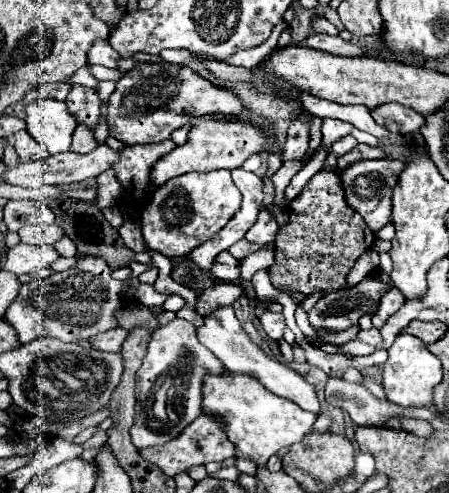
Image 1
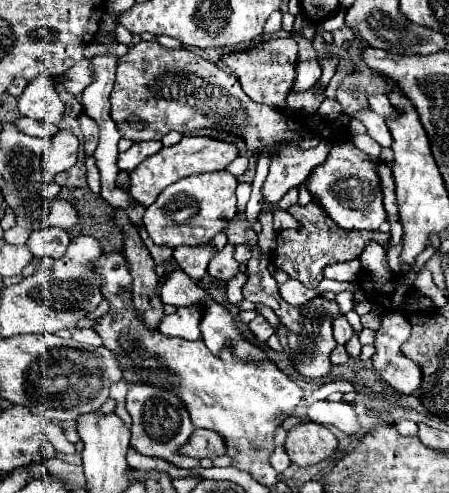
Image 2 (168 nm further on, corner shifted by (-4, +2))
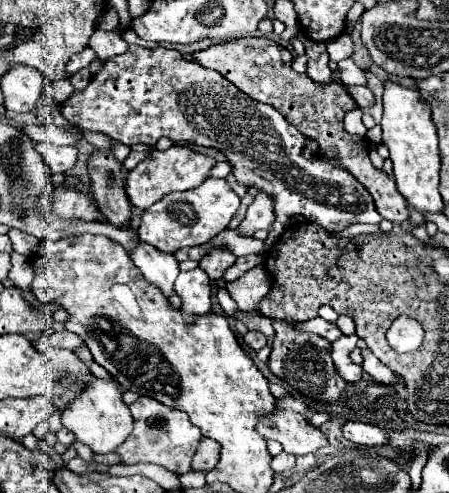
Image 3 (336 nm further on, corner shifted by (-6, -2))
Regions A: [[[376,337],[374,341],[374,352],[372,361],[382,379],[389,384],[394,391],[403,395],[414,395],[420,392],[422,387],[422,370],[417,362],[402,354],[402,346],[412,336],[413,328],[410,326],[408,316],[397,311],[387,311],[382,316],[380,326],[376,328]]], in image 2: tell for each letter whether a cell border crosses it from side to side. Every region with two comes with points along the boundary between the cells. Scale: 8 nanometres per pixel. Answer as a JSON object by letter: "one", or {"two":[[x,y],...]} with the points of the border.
{"A":"one"}

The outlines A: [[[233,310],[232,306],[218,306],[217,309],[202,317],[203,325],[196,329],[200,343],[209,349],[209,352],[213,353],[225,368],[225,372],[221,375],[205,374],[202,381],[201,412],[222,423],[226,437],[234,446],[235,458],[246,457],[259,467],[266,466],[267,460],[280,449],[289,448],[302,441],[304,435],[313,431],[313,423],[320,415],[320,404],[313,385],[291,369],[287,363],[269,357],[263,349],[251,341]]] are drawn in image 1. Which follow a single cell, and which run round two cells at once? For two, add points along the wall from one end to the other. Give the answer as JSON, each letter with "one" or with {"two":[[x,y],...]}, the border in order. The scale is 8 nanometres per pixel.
{"A":{"two":[[225,370],[250,375],[271,392],[288,398],[304,410],[317,415]]}}

